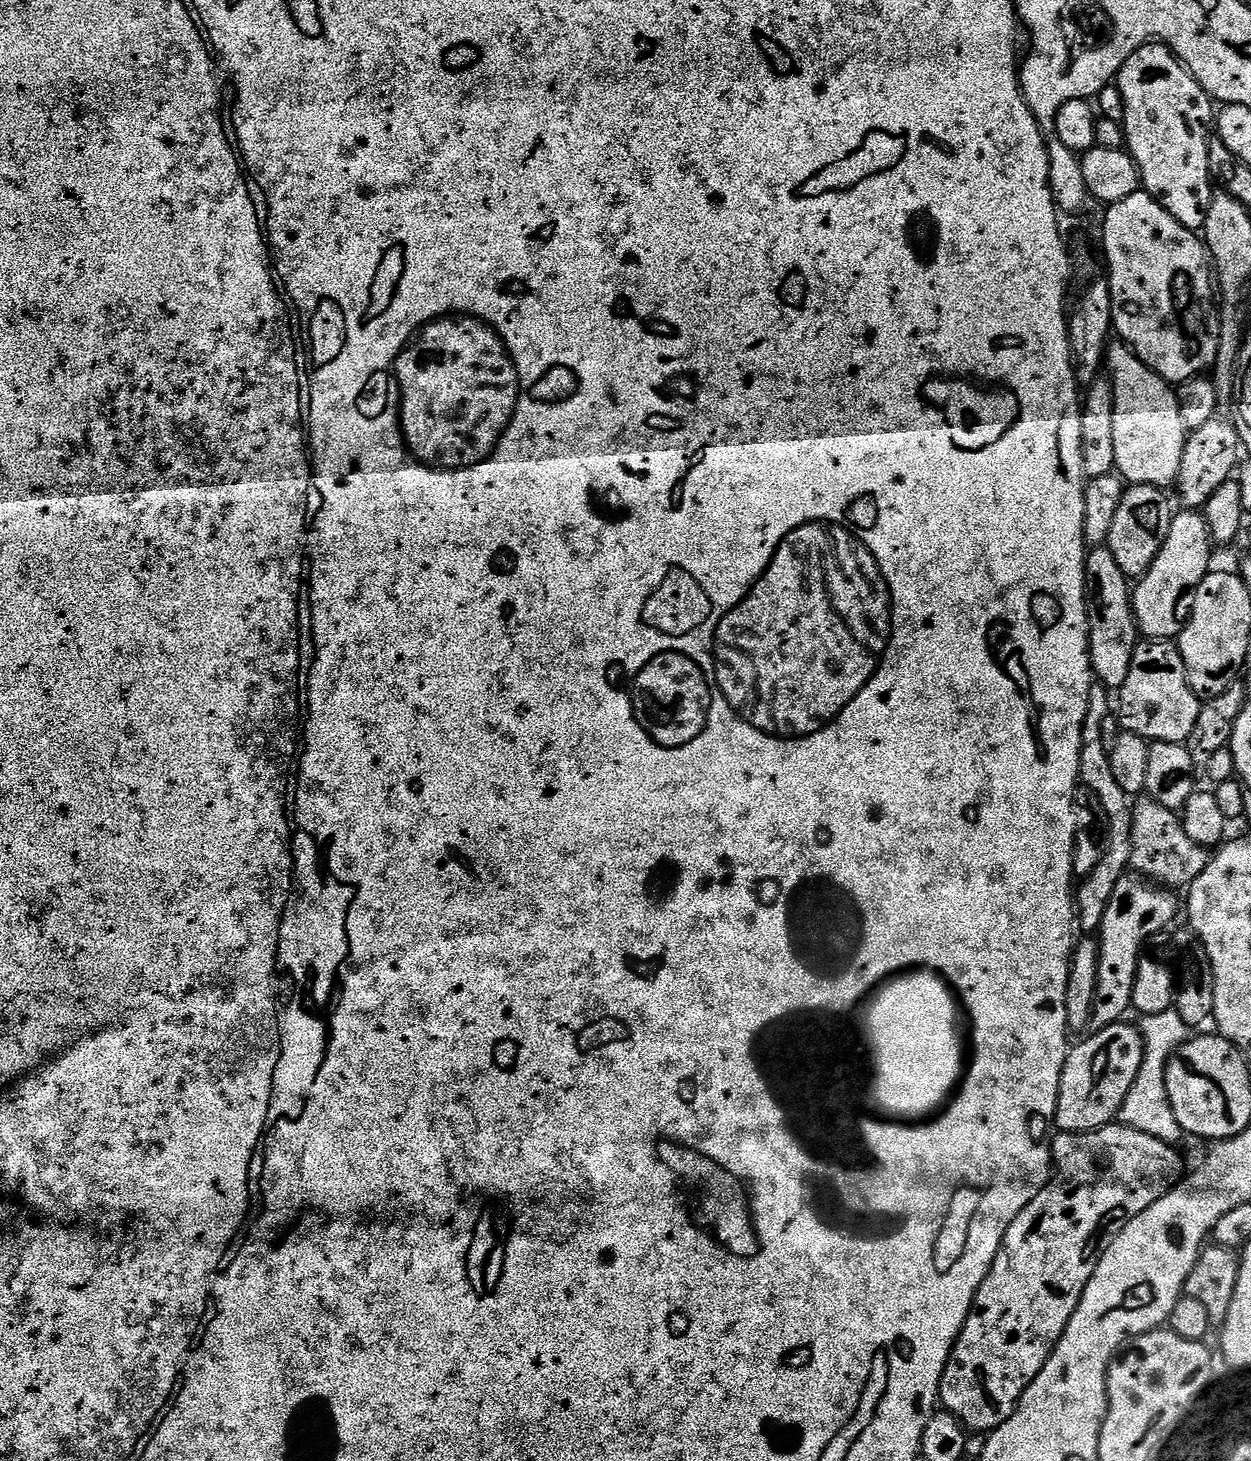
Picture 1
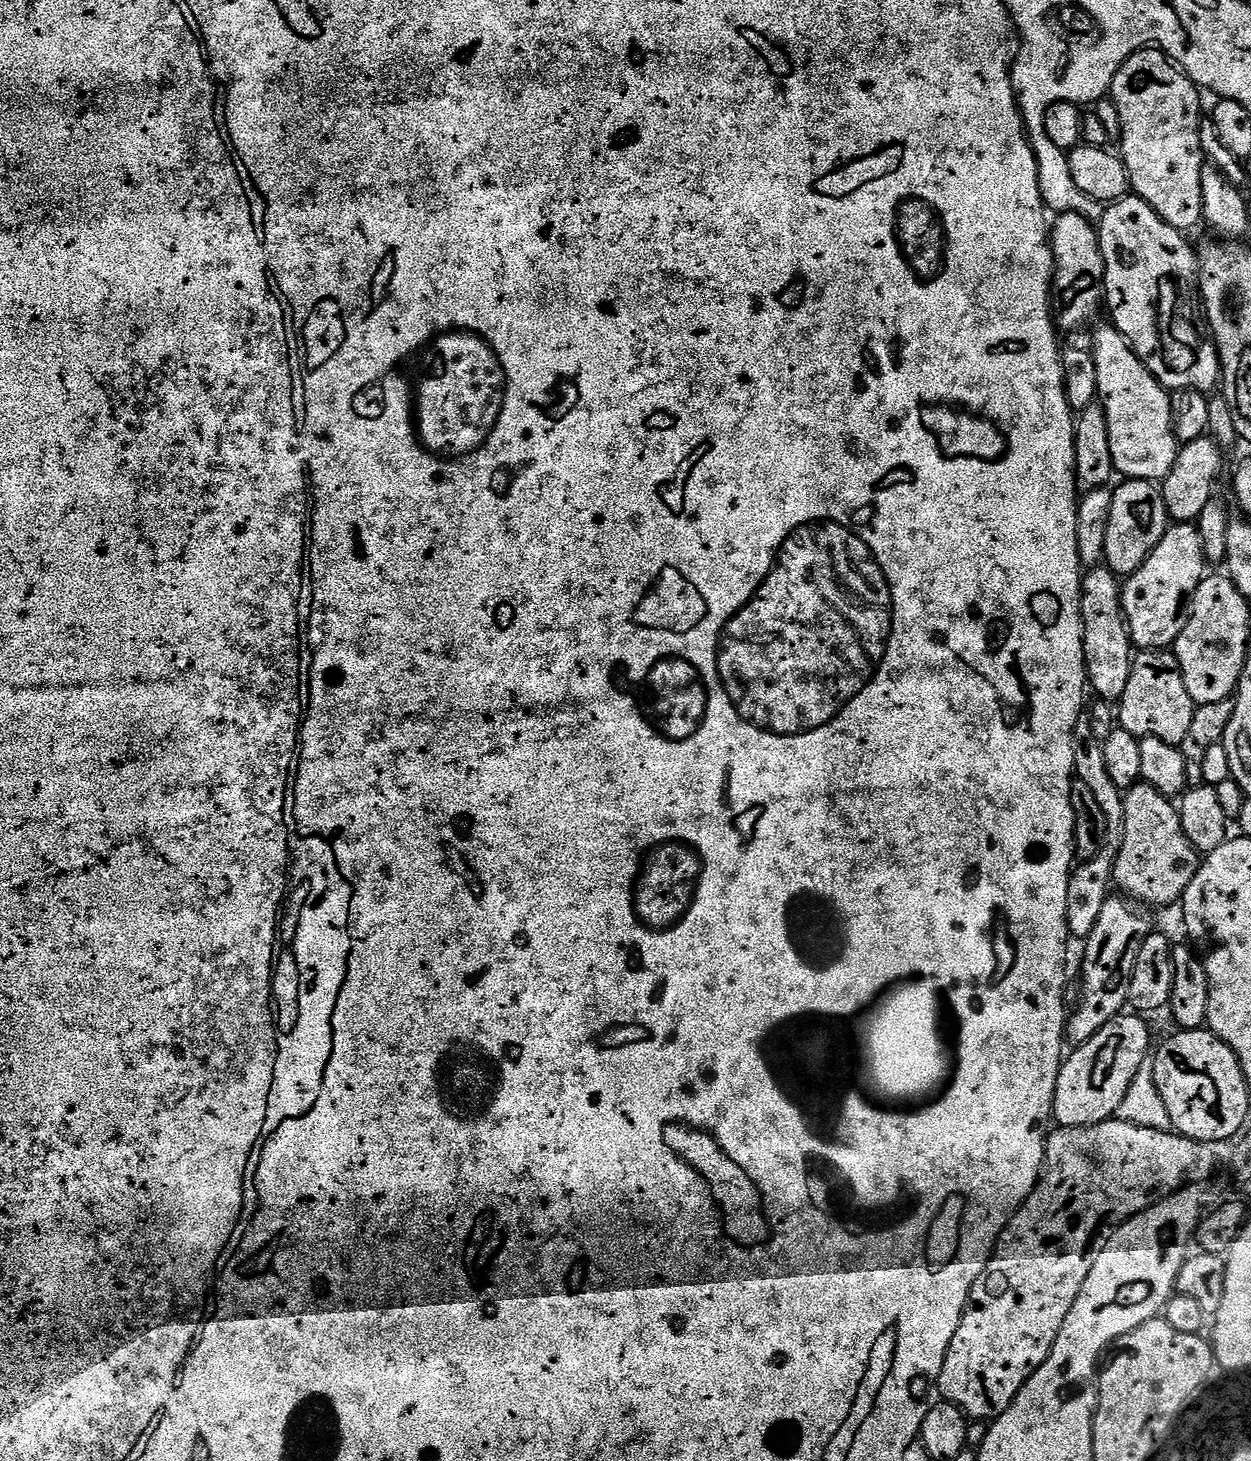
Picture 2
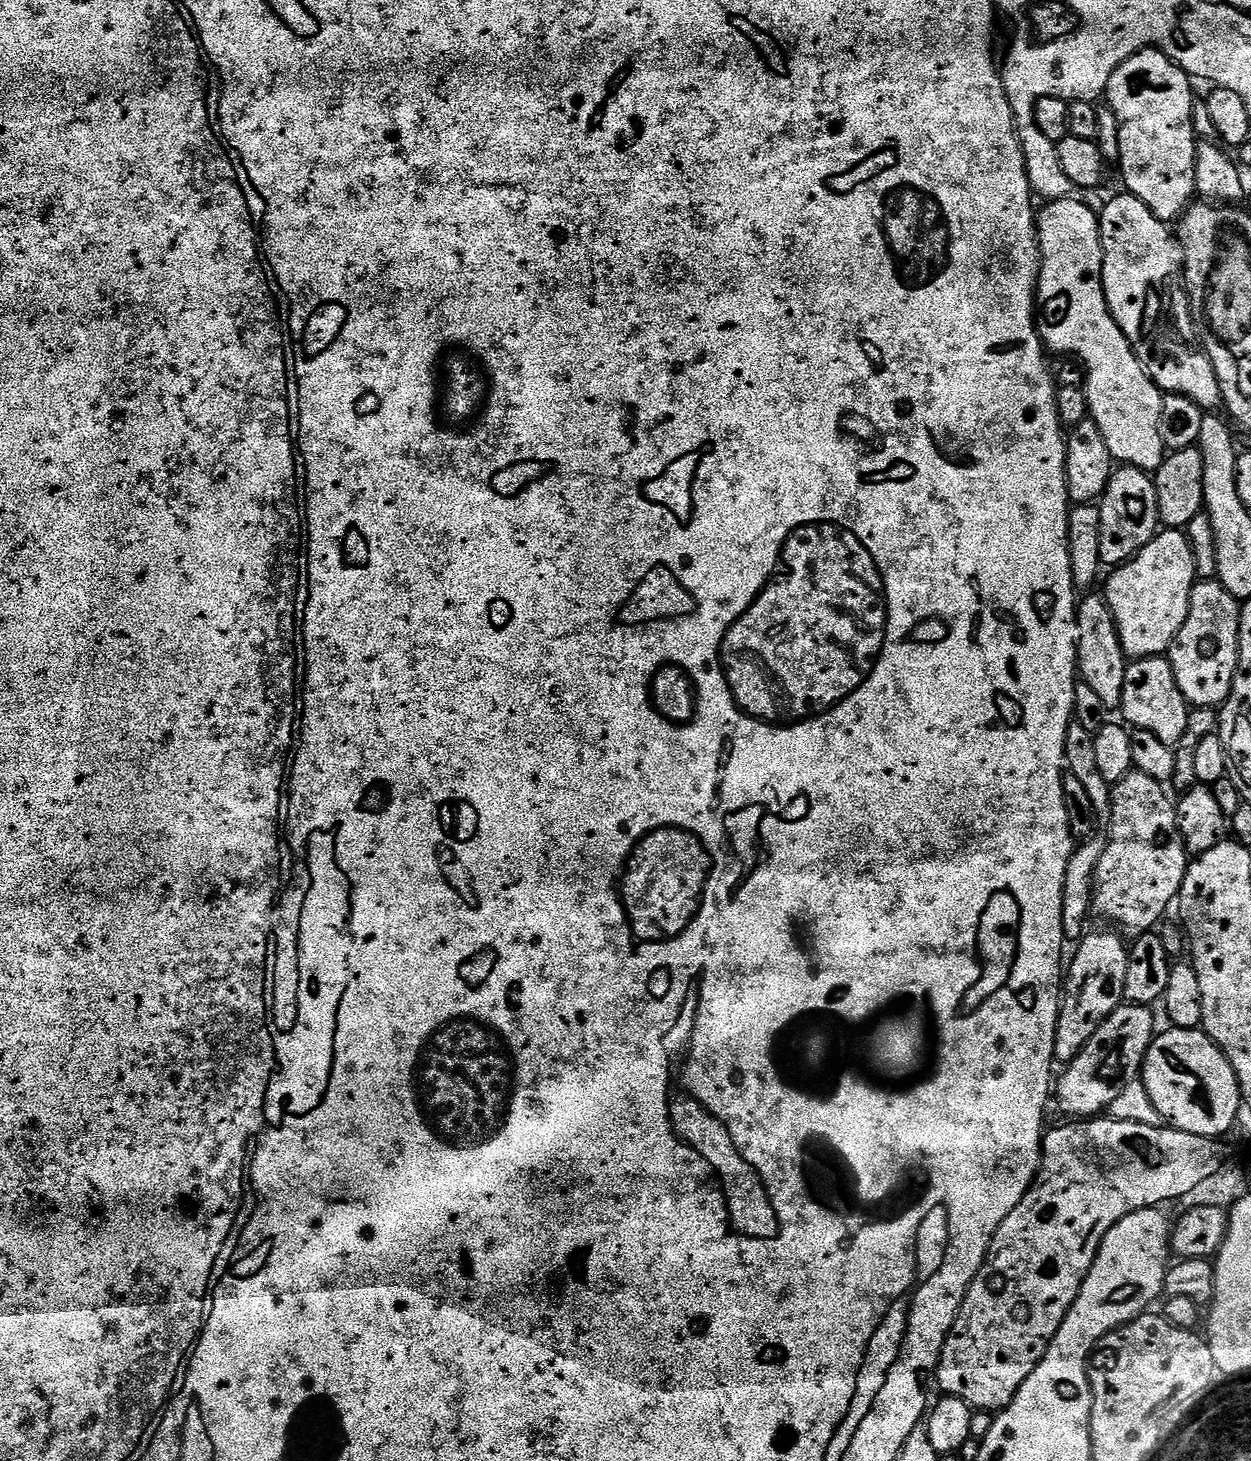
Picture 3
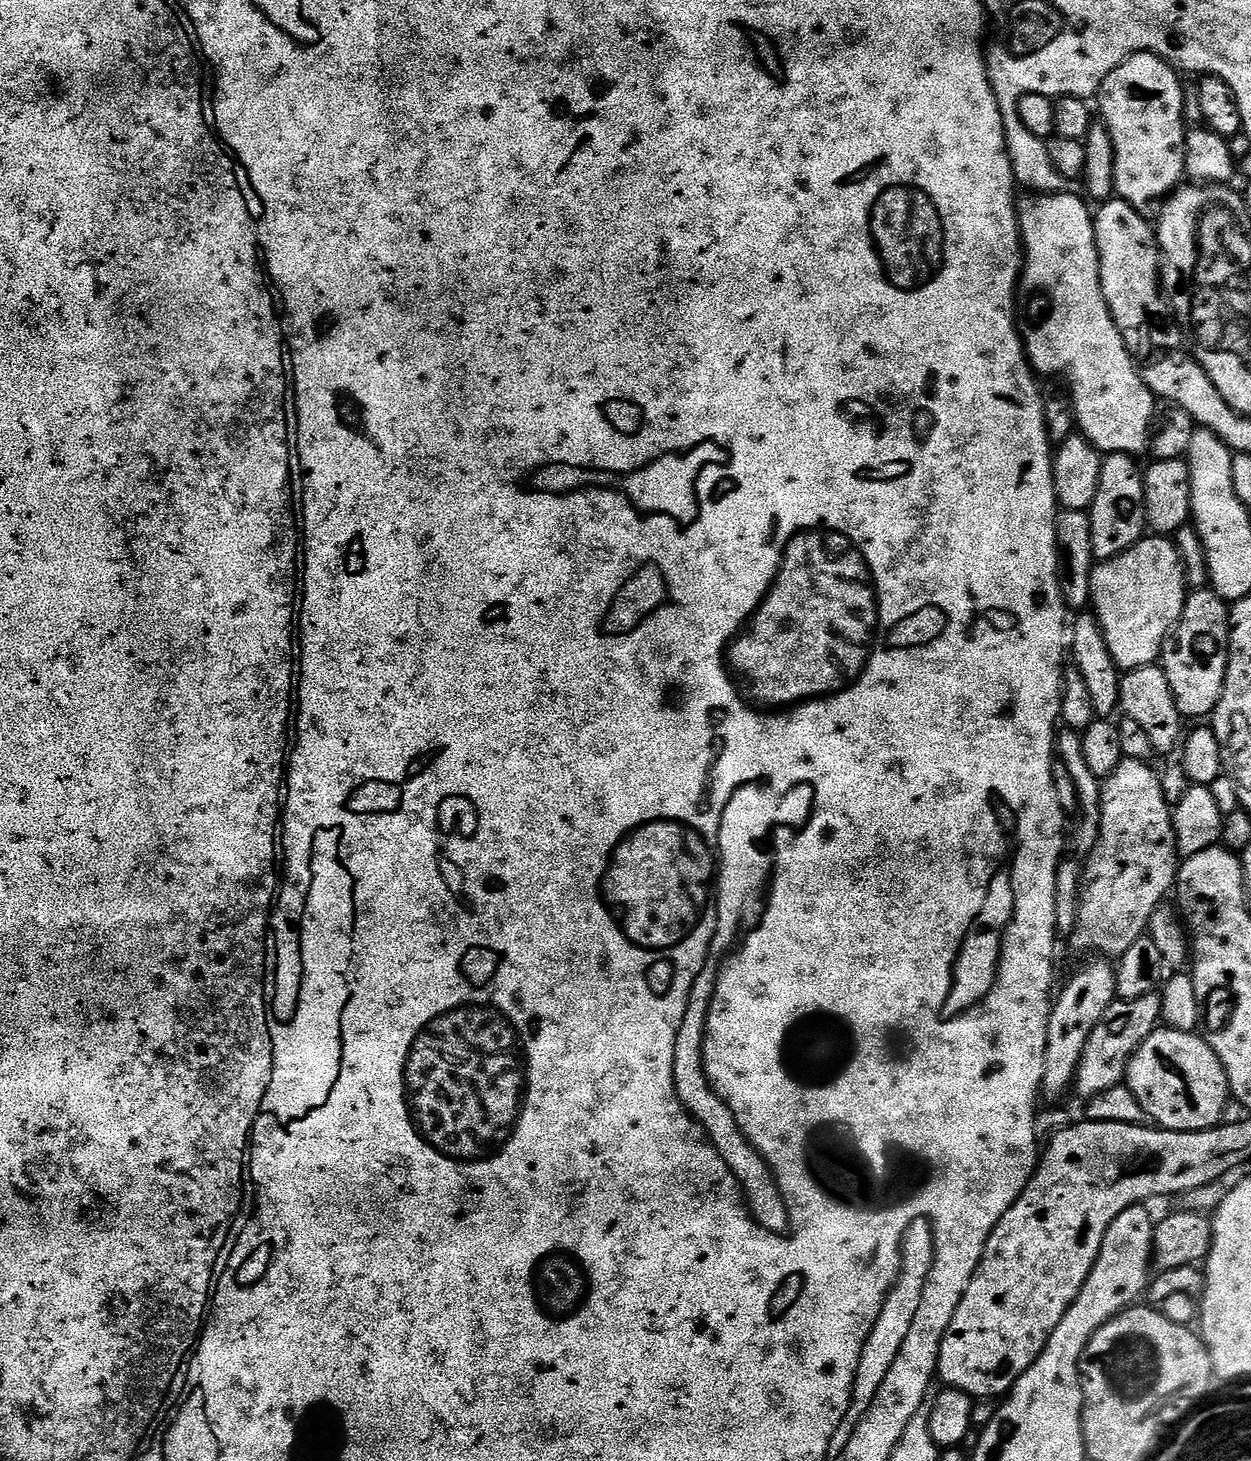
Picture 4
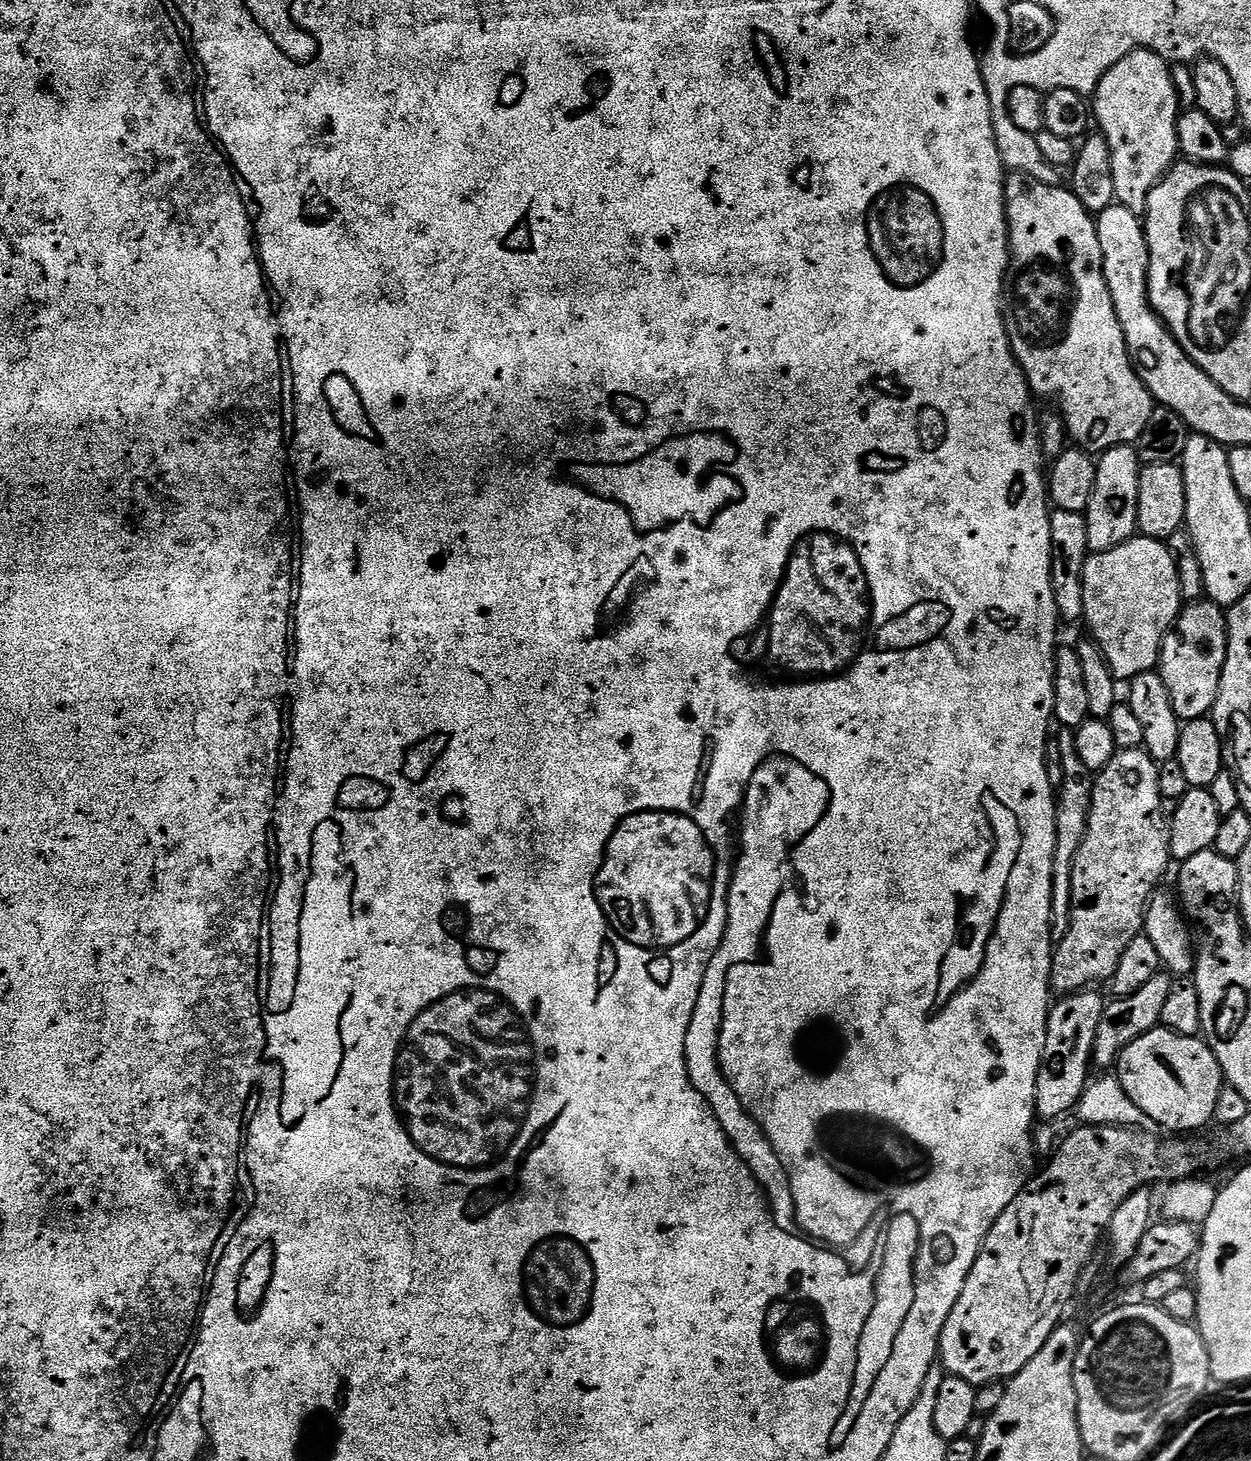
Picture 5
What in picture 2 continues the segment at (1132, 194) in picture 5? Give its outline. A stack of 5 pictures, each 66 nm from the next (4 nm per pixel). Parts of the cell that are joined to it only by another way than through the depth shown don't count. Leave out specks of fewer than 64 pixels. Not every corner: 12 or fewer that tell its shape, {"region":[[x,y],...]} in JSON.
{"region":[[1155,46],[1110,89],[1131,191],[1204,215],[1201,89]]}

